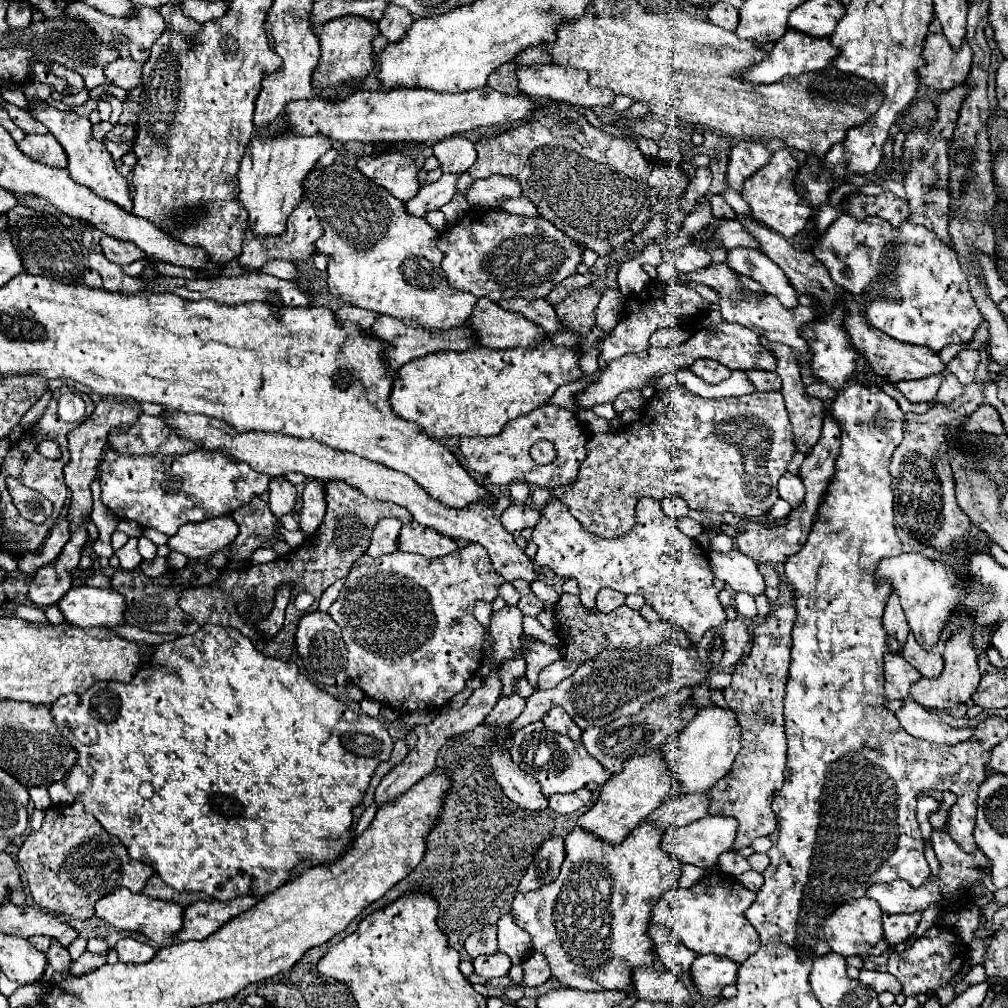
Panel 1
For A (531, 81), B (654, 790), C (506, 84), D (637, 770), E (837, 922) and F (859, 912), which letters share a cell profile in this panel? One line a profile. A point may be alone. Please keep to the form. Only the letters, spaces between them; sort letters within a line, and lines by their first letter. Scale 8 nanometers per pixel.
A
B D
C
E F

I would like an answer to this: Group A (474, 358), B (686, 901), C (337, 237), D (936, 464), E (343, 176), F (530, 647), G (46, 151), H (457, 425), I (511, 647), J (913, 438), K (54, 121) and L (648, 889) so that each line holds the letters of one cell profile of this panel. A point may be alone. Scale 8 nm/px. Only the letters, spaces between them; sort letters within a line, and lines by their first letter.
A H
B
C E
D J
F
G
I
K
L

